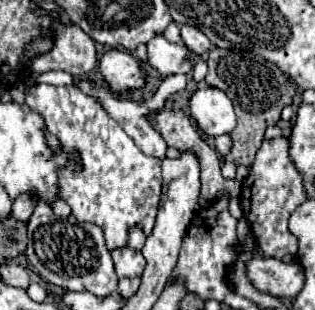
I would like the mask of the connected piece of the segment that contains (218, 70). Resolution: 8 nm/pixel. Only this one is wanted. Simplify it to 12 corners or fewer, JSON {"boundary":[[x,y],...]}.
{"boundary":[[211,49],[205,83],[239,121],[223,159],[249,169],[297,85],[239,49]]}

